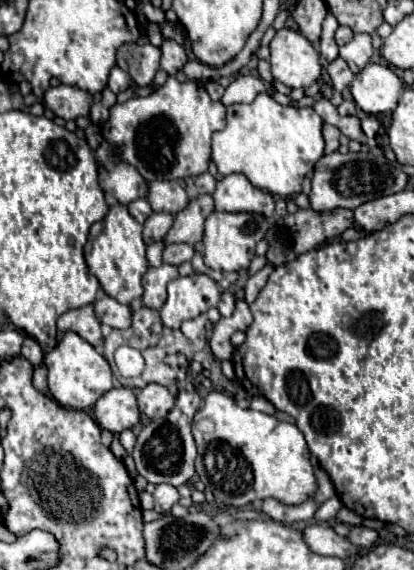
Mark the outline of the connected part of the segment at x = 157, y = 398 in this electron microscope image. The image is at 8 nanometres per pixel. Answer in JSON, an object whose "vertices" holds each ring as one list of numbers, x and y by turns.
{"vertices":[[148,384,138,392,138,406,140,412,144,412,148,418,162,418,170,412,170,406,174,406,174,396,168,392,162,384]]}

